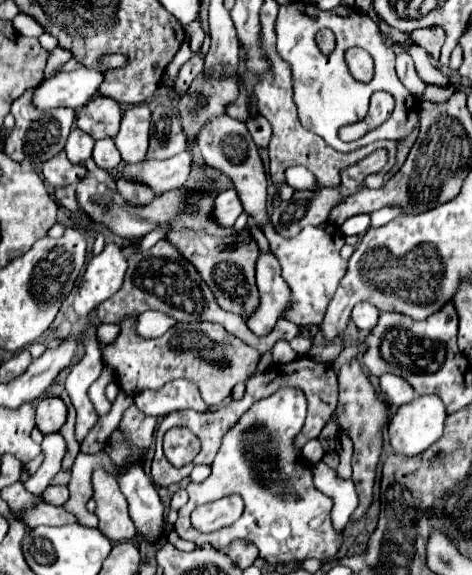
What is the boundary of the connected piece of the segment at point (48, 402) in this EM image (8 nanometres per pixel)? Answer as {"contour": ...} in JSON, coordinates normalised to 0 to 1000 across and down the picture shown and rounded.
{"contour":[[[97,690],[76,701],[76,743],[97,753],[119,753],[140,736],[140,704],[127,690]]]}

